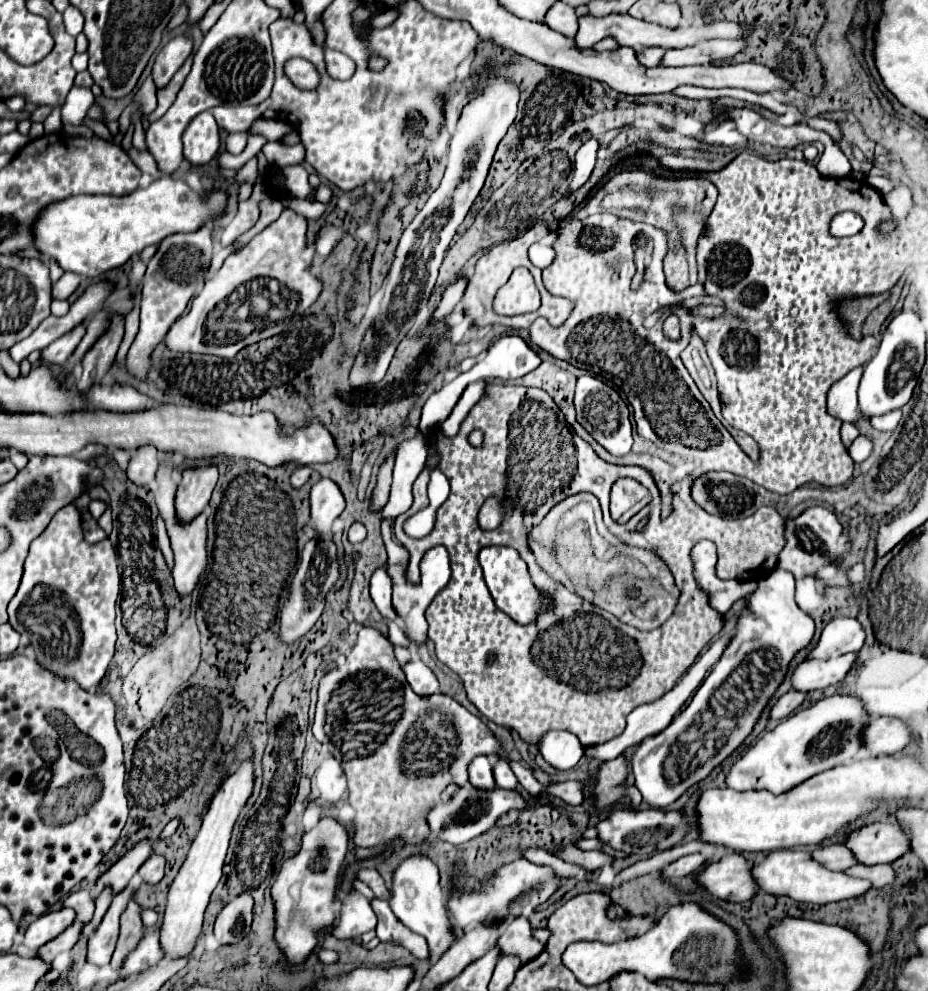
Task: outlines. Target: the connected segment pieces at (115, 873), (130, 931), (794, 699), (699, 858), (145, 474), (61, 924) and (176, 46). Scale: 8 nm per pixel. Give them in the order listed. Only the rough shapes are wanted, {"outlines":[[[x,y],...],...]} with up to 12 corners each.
{"outlines":[[[148,840],[134,846],[106,874],[98,890],[110,882],[120,892],[150,856]],[[128,902],[120,918],[120,938],[112,956],[114,972],[120,972],[124,956],[146,934],[142,906]],[[790,690],[770,710],[772,720],[786,718],[806,698],[806,692]],[[688,854],[664,868],[666,878],[684,878],[700,872],[706,856]],[[142,446],[130,458],[126,474],[136,486],[156,478],[158,450]],[[74,910],[44,914],[28,926],[22,944],[38,950],[72,922]],[[188,36],[172,38],[156,56],[152,76],[166,86],[194,52]]]}

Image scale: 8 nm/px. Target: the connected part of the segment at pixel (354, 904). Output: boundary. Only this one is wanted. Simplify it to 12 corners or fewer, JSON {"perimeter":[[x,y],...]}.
{"perimeter":[[368,898],[340,900],[336,938],[362,936],[378,924]]}

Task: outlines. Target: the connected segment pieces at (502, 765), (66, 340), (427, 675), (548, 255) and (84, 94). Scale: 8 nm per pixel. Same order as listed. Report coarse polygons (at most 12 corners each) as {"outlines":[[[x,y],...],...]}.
{"outlines":[[[493,756],[494,778],[500,788],[518,788],[508,762]],[[86,324],[42,350],[46,364],[62,364],[84,338]],[[420,658],[402,670],[416,694],[438,692],[434,672]],[[536,242],[530,246],[530,262],[538,268],[548,268],[556,250]],[[72,88],[61,109],[62,125],[80,126],[94,104],[90,88]]]}

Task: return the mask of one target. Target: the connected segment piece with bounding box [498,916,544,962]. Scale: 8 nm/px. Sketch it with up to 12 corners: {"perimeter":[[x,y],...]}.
{"perimeter":[[526,916],[508,920],[498,946],[522,962],[544,946],[532,938]]}

